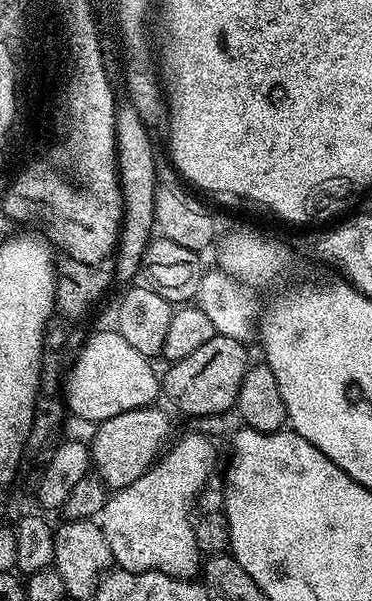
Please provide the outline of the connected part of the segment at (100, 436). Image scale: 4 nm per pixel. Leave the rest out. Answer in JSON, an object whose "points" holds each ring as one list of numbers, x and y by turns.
{"points":[[158,405,128,409,128,413,116,413,97,424,95,437,88,443,93,470,107,488,126,487,159,458,158,446,169,435,170,419]]}

